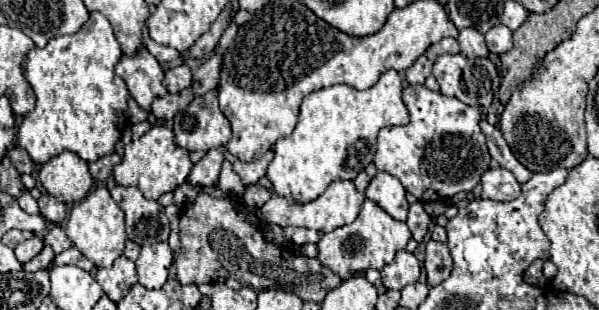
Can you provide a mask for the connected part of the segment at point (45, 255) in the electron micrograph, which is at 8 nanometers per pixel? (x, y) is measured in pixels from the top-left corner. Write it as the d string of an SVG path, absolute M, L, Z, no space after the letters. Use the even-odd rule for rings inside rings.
M44 245L44 249L34 257L34 259L30 259L28 263L24 263L24 271L38 271L38 269L48 269L50 265L52 265L52 261L54 261L54 251L52 251L52 247L48 247L48 245Z

